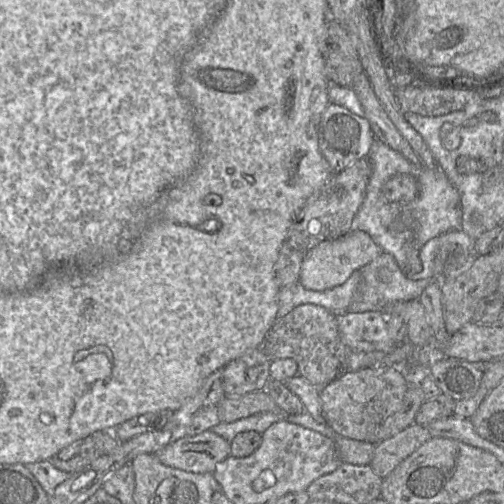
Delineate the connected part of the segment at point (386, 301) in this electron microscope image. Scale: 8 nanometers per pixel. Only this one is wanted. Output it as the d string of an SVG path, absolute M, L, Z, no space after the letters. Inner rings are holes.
M382 251L370 263L360 269L361 281L357 285L357 291L353 295L352 301L346 312L358 313L365 311L387 310L393 303L419 299L423 290L432 282L433 279L425 278L420 280L409 279L400 269L394 257L388 252ZM386 267L391 271L391 278L387 282L382 282L378 278L378 270Z

